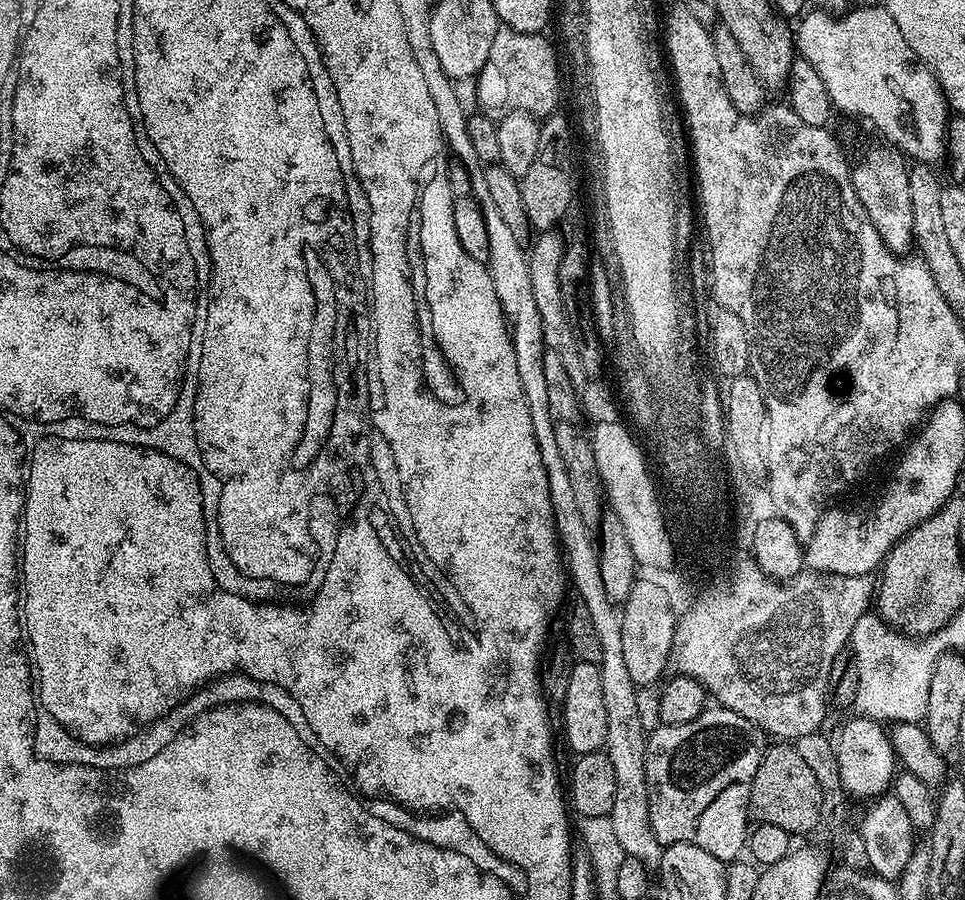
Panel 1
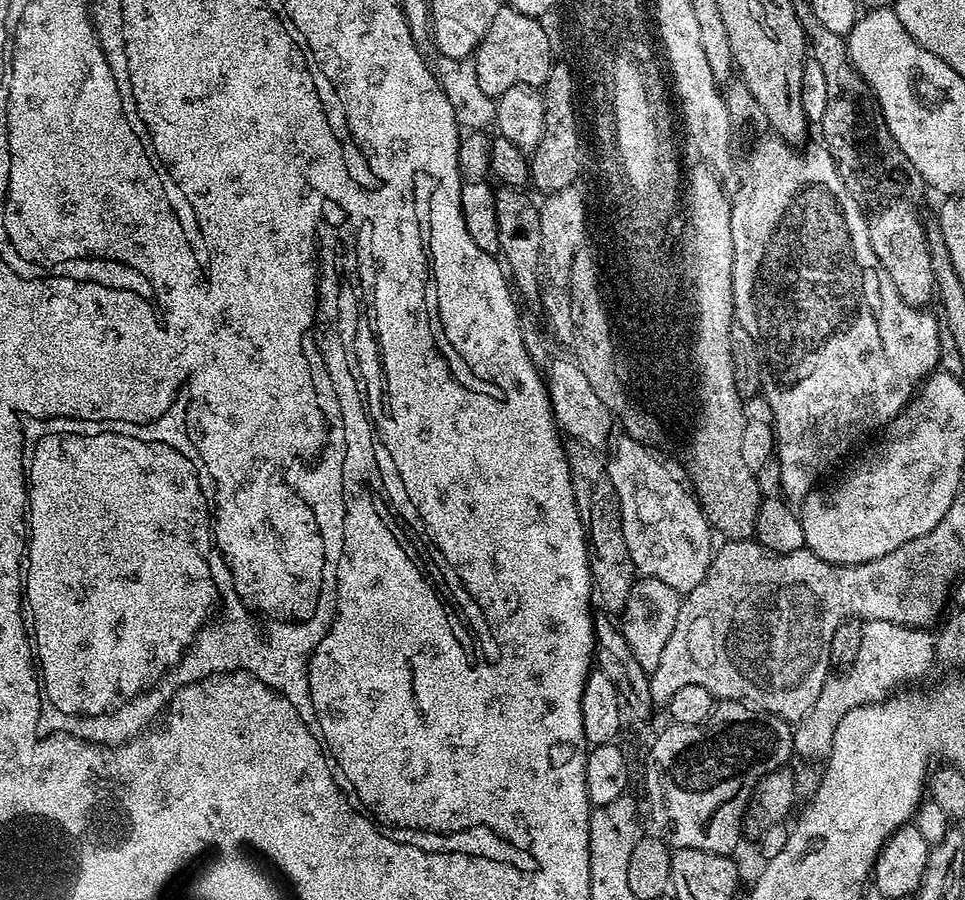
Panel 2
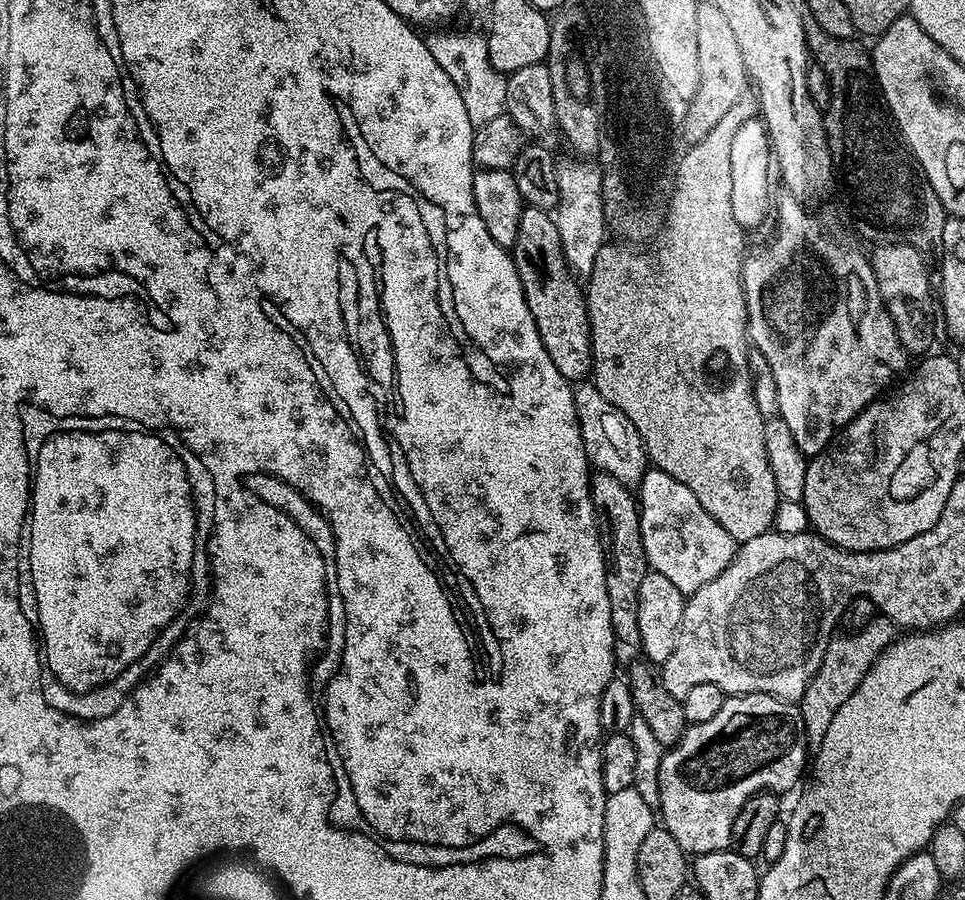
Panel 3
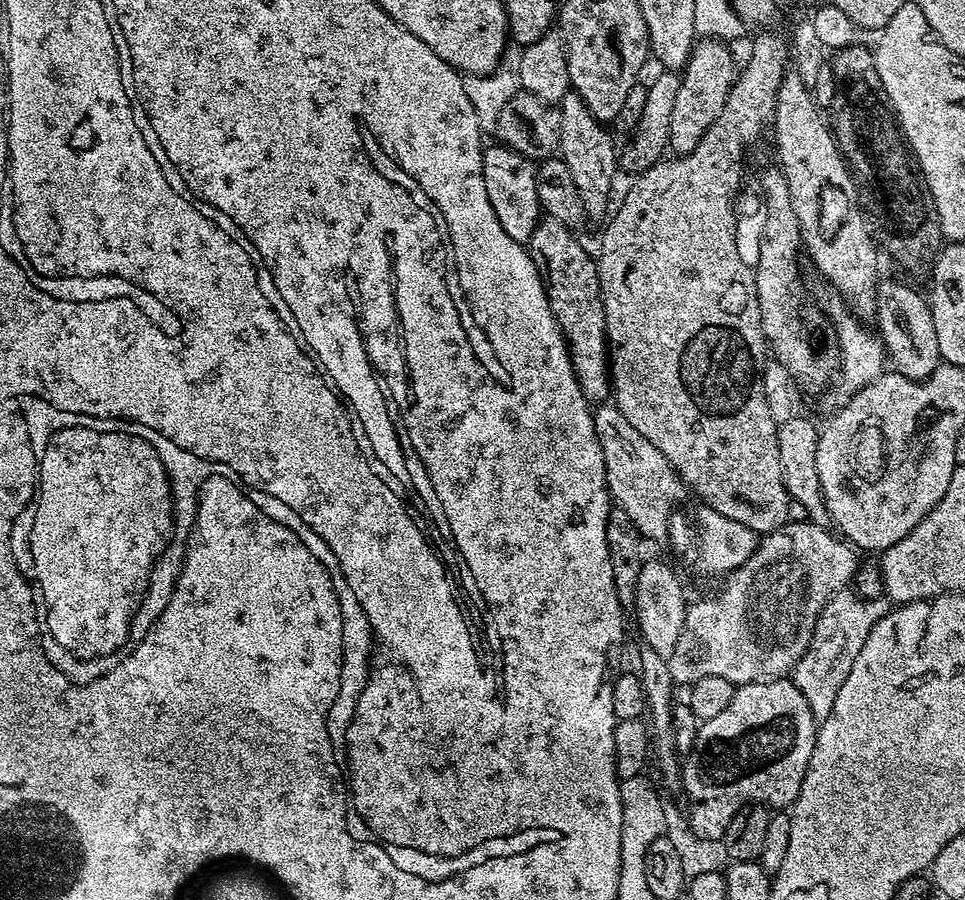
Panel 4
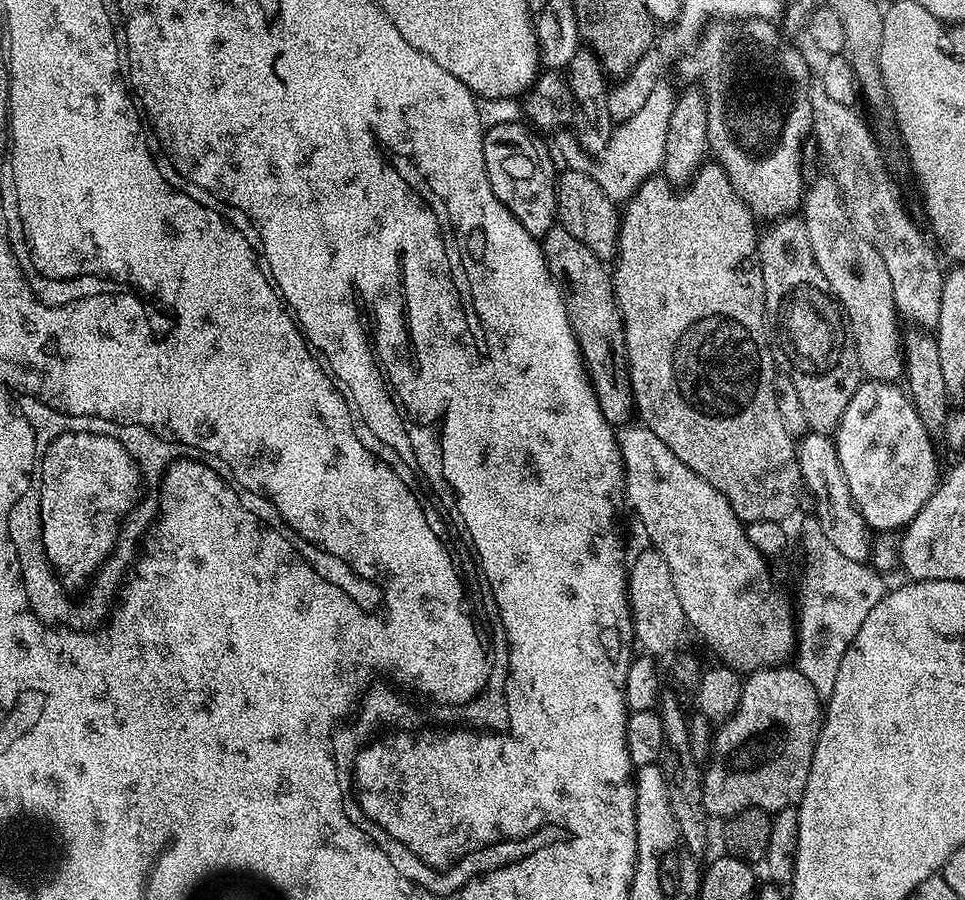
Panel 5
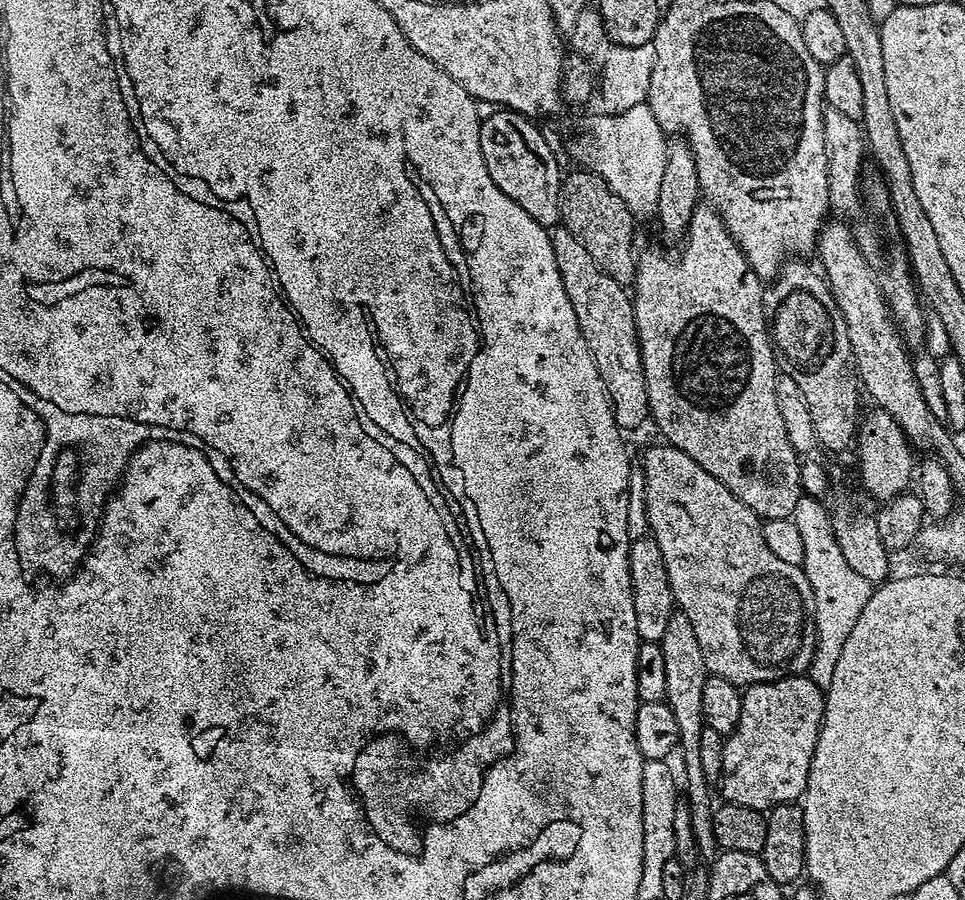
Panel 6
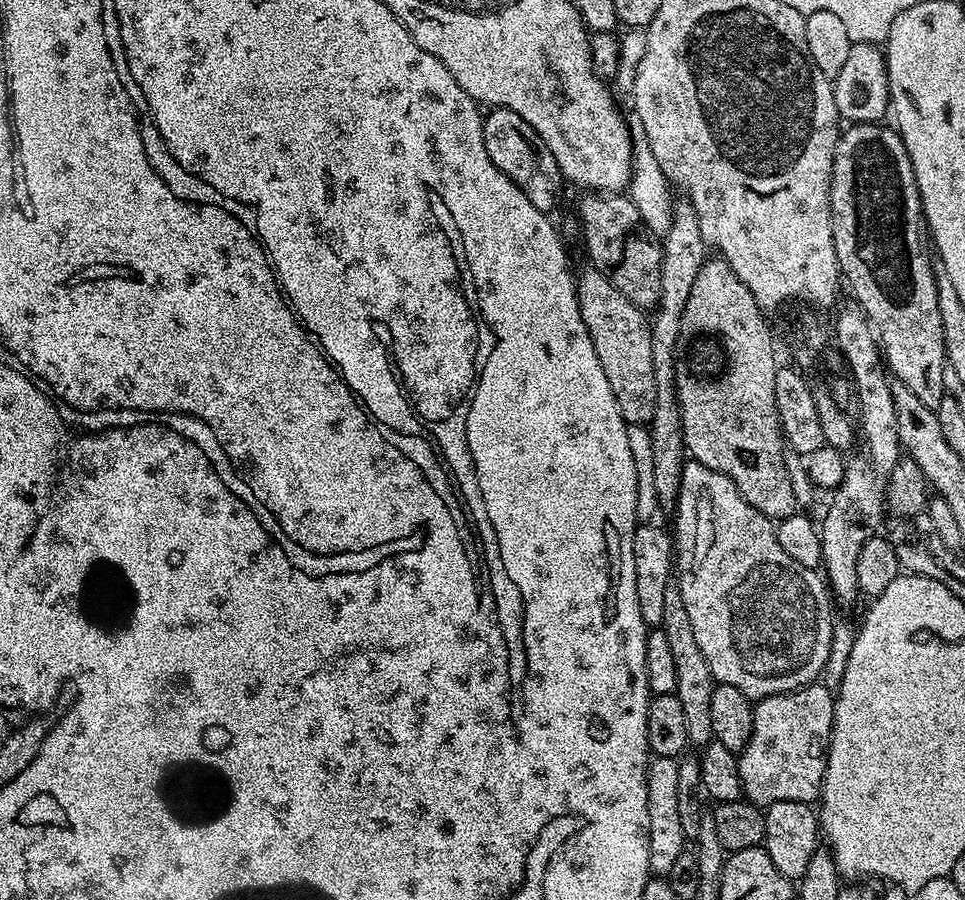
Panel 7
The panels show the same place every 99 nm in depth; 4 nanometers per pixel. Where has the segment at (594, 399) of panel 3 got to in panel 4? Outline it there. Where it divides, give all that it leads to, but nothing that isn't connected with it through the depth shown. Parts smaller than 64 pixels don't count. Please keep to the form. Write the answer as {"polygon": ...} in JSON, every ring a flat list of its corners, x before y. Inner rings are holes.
{"polygon":[[600,406,592,413,594,430,598,434,598,442,602,446,602,454,606,462,606,482,609,497,615,507,620,508,634,522,641,536,649,542,662,542,669,539,669,520,677,511,676,508,686,496,686,485,670,466,670,462,658,450,658,446,650,446,615,406]]}

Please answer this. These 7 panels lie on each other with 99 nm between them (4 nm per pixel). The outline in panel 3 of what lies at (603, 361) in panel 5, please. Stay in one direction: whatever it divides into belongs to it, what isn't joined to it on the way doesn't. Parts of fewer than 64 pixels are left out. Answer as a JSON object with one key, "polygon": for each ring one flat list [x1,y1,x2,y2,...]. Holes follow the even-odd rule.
{"polygon":[[525,207,524,212,518,218,518,236,514,238,514,246,510,251,514,266,518,270,518,278,522,282,526,306,530,306,530,314,538,326,538,334,546,346,546,354,550,354,550,362,558,366,558,374,565,376,569,382,583,381,592,370,588,301,585,289,581,285,580,288,576,285,575,278,577,277,570,271,568,261,564,258,555,219,545,209]]}

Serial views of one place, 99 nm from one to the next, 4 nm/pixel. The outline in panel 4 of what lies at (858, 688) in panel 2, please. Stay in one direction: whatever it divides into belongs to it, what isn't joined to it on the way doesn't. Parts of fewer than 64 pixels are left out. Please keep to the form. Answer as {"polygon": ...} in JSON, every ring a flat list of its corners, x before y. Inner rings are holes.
{"polygon":[[855,591,836,592,826,602,818,622,814,626,814,634,810,638,810,646,806,654,792,667,790,679,798,690,802,690,802,698,810,705,810,714,818,722,830,718,830,710,834,710,834,698,838,698,838,690,842,690,842,682,850,675,850,666,854,666,854,658,862,646,866,646,866,638,870,630,888,615,890,604,887,599,863,600]]}

